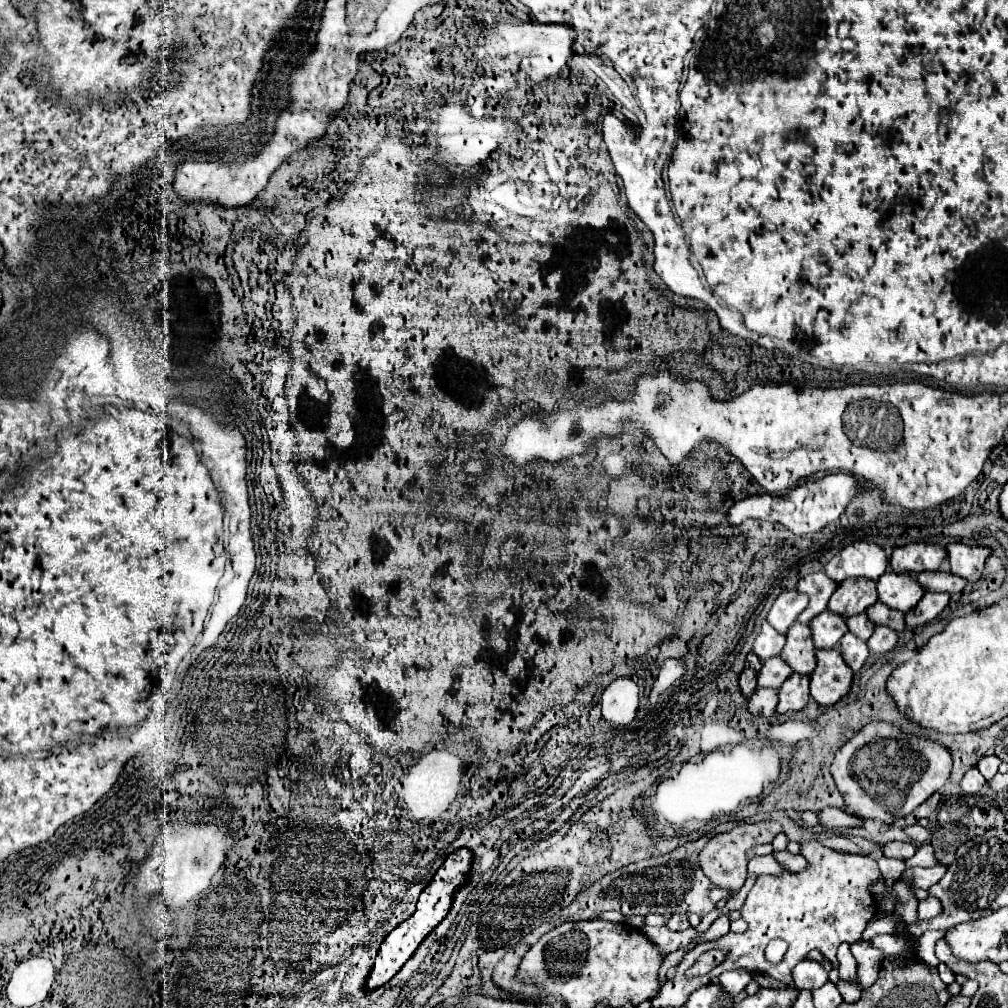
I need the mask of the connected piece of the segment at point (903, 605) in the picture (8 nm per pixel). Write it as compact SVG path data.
M886 572L876 584L878 584L880 602L900 612L912 610L926 594L926 590L920 586L920 582L916 582L914 574L910 572L904 572L904 574Z

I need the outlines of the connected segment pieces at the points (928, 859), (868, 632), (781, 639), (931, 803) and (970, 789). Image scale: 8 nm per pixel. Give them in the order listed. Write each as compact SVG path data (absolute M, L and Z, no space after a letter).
M922 844L918 848L918 852L910 860L906 860L906 866L908 868L914 867L932 867L937 865L936 858L934 856L934 849L931 844Z
M856 614L856 616L850 616L848 618L848 628L852 634L856 634L860 640L868 640L874 632L874 624L868 620L866 614Z
M766 620L762 624L762 632L758 634L756 642L754 642L754 652L758 654L760 660L772 658L772 656L780 656L780 650L786 644L786 636L776 632Z
M936 792L932 798L928 798L924 804L920 804L912 814L908 814L906 818L904 818L904 822L906 822L906 826L912 826L912 824L916 824L920 818L930 818L932 814L934 814L934 810L938 808L938 804L940 804L940 794Z
M972 768L972 770L968 770L968 772L964 774L964 778L962 778L962 782L960 782L960 788L962 788L964 794L978 794L984 784L986 784L986 780L984 780L984 776L980 774L980 770L978 770L978 768Z

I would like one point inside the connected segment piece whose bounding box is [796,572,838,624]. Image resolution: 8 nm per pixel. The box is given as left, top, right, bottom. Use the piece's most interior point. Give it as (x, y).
(818, 586)

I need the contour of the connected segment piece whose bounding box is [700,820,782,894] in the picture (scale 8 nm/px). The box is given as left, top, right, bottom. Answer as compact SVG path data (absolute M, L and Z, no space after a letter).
M764 820L764 822L756 822L756 824L740 824L736 828L732 828L730 832L722 832L716 834L700 852L700 866L704 870L704 874L712 880L712 884L720 886L720 888L728 888L732 890L732 894L736 894L746 880L746 850L758 844L768 844L774 840L774 836L782 832L782 826L774 820Z

